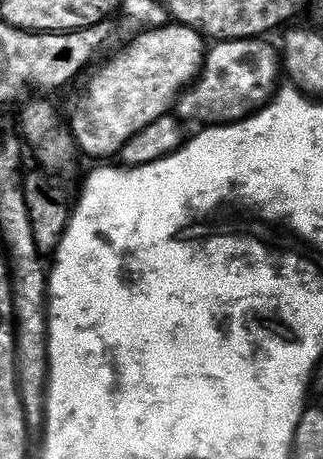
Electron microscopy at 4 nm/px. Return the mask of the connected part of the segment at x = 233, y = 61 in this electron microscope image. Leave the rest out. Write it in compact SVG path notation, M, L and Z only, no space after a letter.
M264 38L236 39L226 43L217 41L208 48L201 73L201 80L193 88L190 86L180 96L179 102L175 107L176 114L186 124L202 123L200 126L205 129L224 127L231 123L239 123L242 119L248 119L249 116L256 115L262 107L267 107L272 103L274 95L279 90L279 84L282 82L280 79L281 73L283 75L283 59L279 54L278 48L276 51L269 44L269 41L266 41Z

